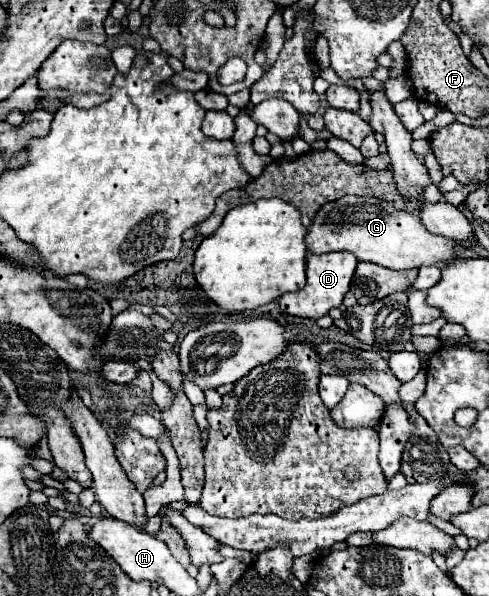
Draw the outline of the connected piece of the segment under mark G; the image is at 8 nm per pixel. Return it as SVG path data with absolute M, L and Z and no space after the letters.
M345 195L337 201L325 203L317 215L313 217L313 225L307 229L305 235L307 251L321 255L329 251L351 251L359 261L369 261L377 263L387 269L411 269L411 267L423 267L423 265L447 265L455 259L453 249L455 243L451 239L445 239L441 235L429 233L423 223L419 221L417 215L407 213L407 211L397 211L393 209L391 203L375 199L375 197L355 197L355 195Z

